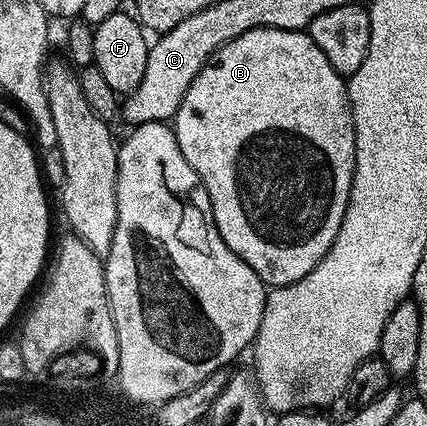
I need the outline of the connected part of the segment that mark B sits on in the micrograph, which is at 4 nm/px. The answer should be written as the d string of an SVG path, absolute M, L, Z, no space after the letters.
M257 27L248 33L240 33L240 37L228 41L220 50L215 51L200 69L188 93L184 93L184 101L180 101L180 109L174 114L172 126L176 141L180 145L180 153L184 153L188 165L196 169L208 193L212 217L216 221L220 237L224 237L224 245L228 245L228 249L232 249L236 257L243 259L270 289L287 287L288 284L300 281L305 275L312 273L314 266L326 256L328 249L334 244L350 200L356 161L356 137L347 80L338 75L336 69L332 69L332 61L328 61L328 57L320 53L320 45L312 41L310 34L305 30L289 31L275 27Z

